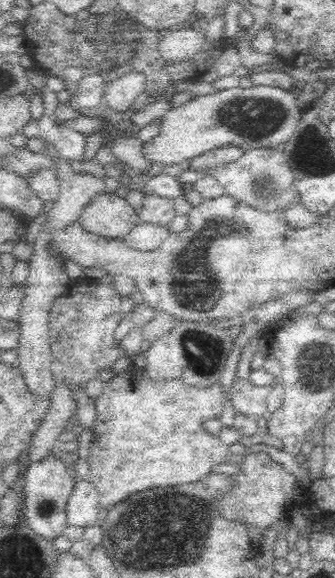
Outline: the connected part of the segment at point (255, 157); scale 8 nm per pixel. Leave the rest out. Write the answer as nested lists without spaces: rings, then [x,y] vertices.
[[[254,147],[247,151],[244,150],[240,158],[235,159],[234,162],[223,164],[214,170],[183,170],[178,176],[175,176],[175,179],[182,186],[188,188],[204,175],[214,175],[226,195],[261,211],[285,211],[292,204],[301,202],[301,194],[297,189],[293,167],[289,165],[289,161],[281,148]]]

